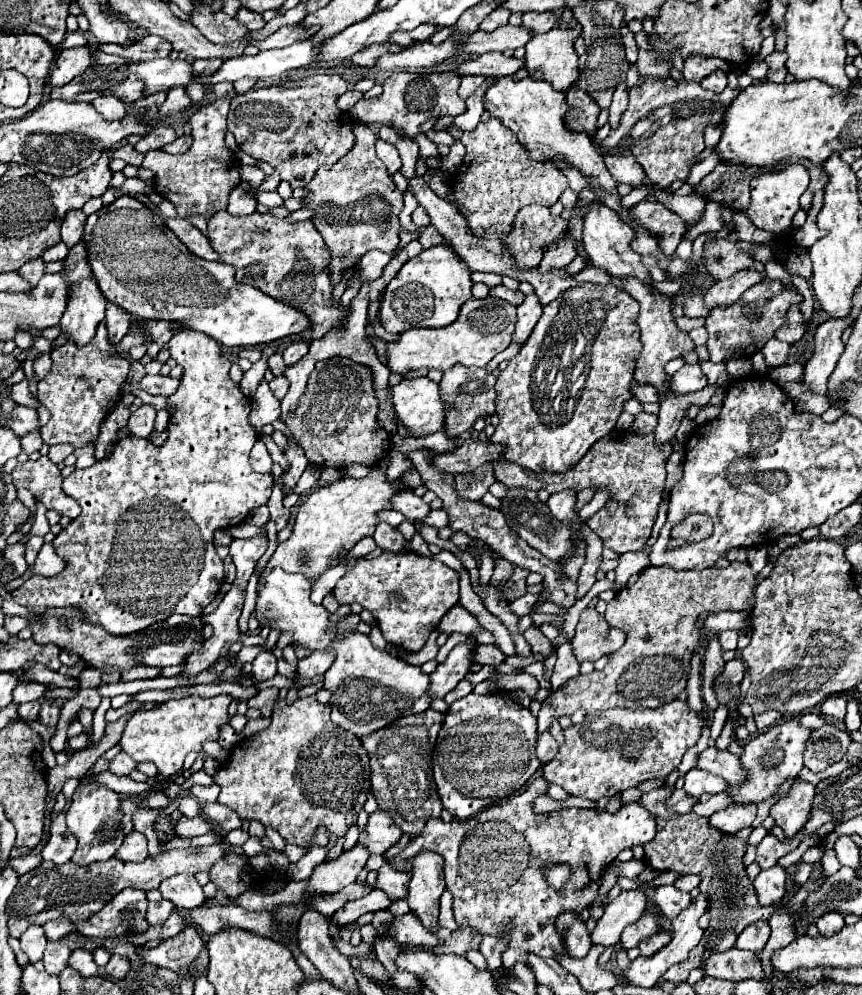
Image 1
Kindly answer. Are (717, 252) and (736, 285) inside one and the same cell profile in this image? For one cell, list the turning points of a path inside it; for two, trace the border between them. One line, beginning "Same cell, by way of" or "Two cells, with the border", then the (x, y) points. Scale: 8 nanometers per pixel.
Two cells, with the border (718, 281), (733, 277), (738, 271), (746, 269), (758, 270), (758, 273), (761, 273), (761, 280)

